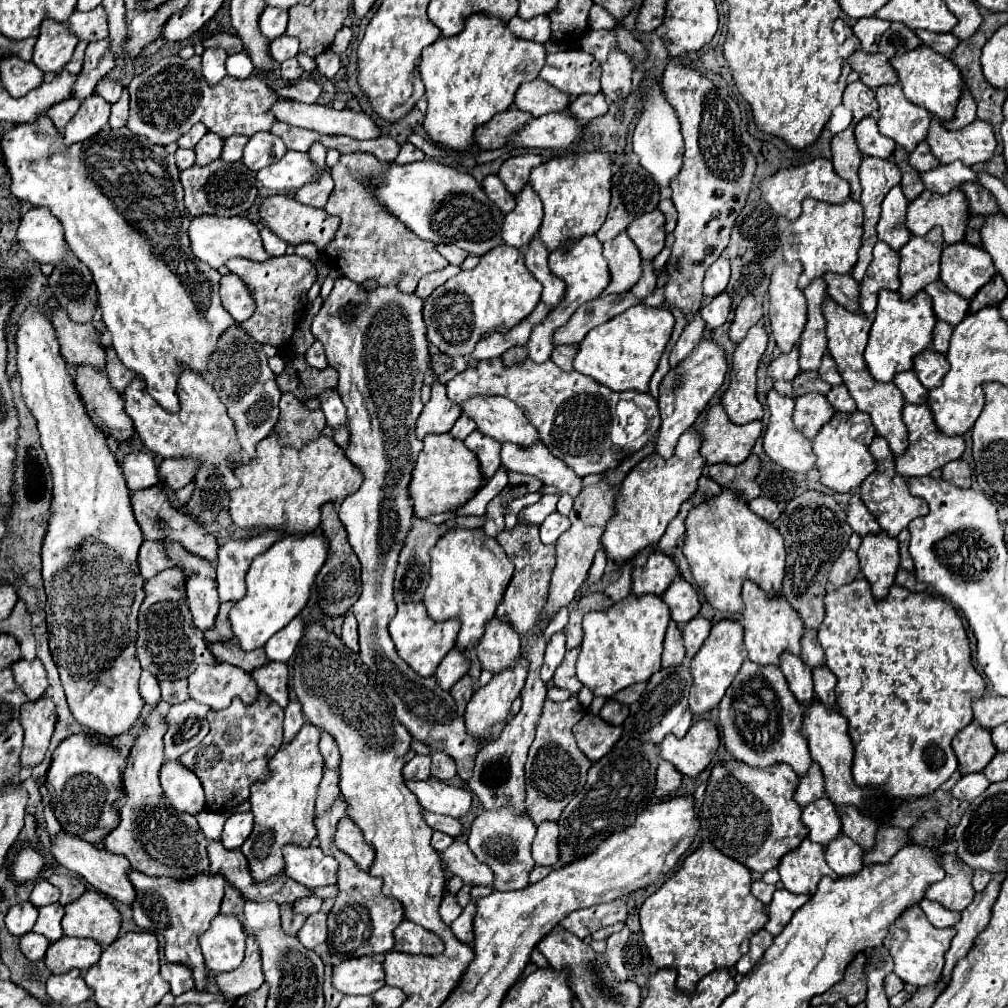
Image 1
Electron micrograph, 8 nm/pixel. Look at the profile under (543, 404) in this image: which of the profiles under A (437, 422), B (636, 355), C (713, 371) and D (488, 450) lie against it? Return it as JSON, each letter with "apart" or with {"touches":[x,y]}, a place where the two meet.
{"A":{"touches":[449,397]},"B":{"touches":[594,380]},"C":{"touches":[660,419]},"D":"apart"}

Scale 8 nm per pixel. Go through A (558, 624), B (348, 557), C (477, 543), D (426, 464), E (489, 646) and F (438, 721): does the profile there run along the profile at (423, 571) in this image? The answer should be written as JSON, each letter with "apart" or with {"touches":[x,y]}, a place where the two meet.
{"A":"apart","B":"apart","C":{"touches":[430,562]},"D":{"touches":[419,516]},"E":"apart","F":{"touches":[398,559]}}

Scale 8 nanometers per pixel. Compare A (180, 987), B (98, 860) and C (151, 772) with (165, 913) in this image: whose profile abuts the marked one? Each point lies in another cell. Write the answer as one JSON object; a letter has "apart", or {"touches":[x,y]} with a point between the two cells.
{"A":{"touches":[189,968]},"B":{"touches":[132,885]},"C":{"touches":[167,875]}}

